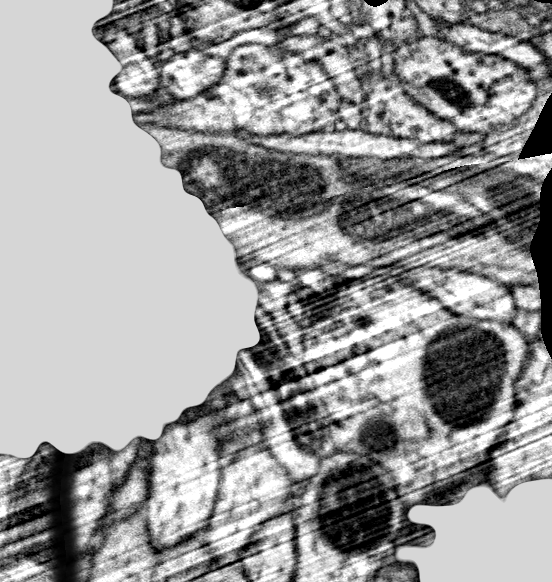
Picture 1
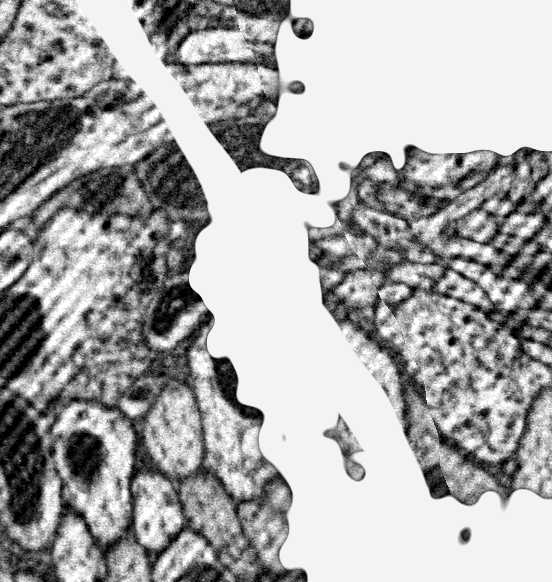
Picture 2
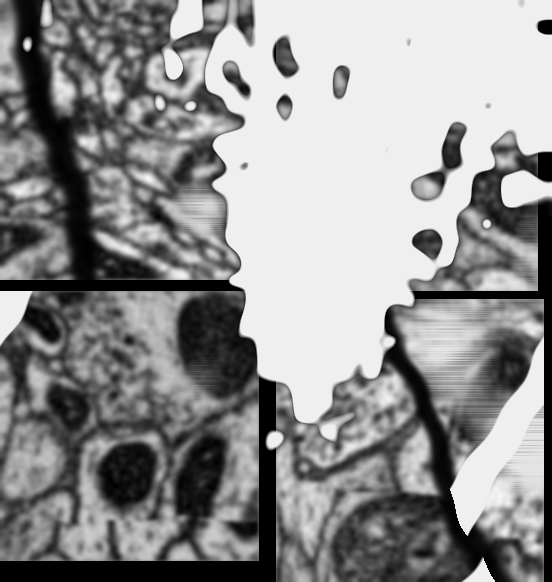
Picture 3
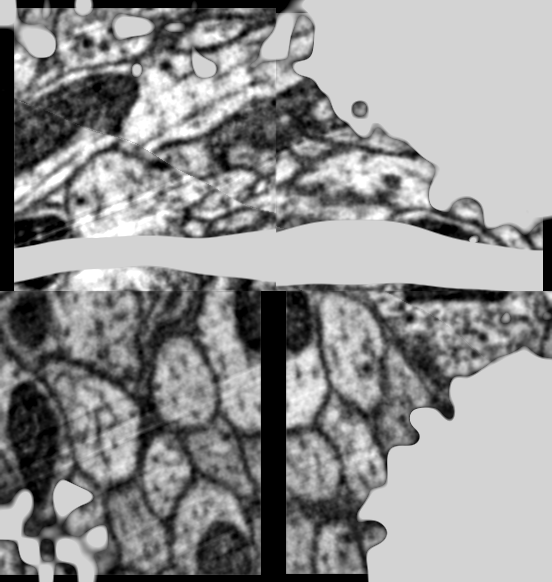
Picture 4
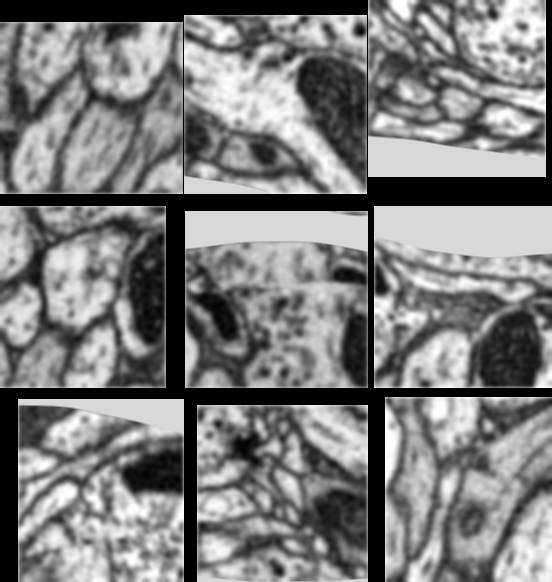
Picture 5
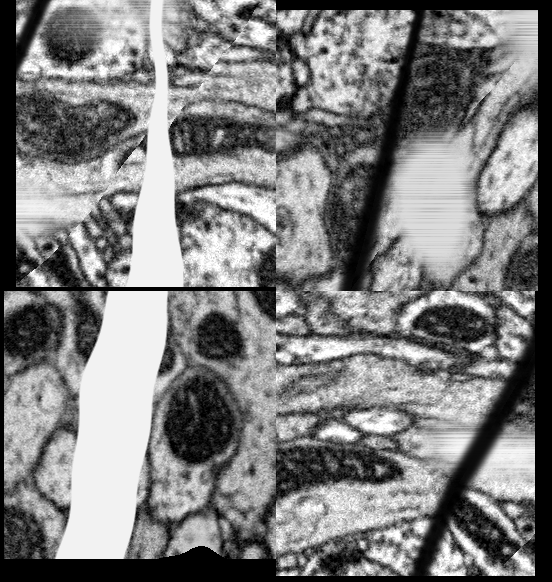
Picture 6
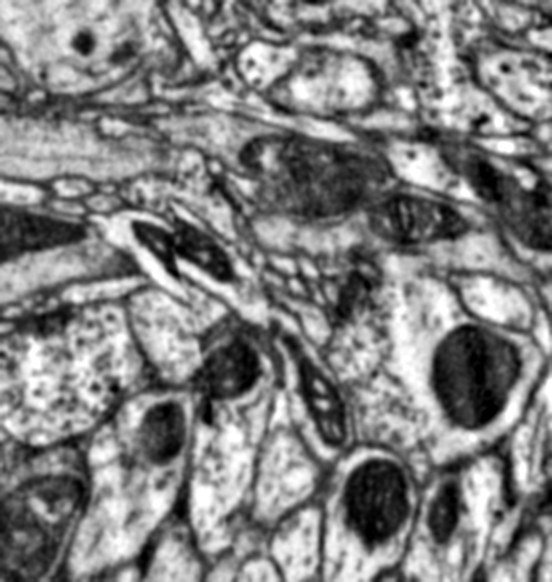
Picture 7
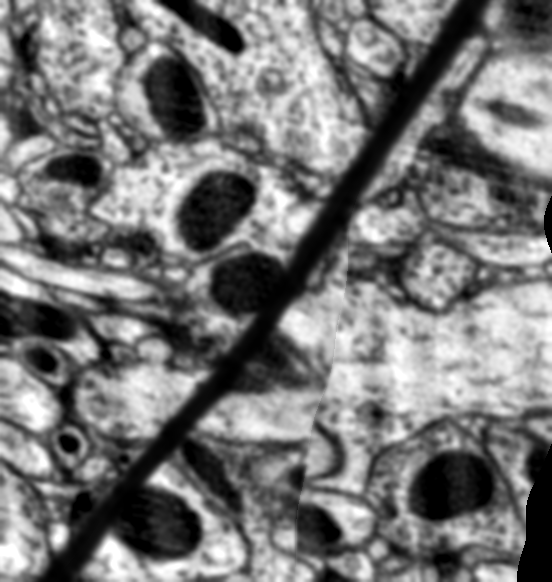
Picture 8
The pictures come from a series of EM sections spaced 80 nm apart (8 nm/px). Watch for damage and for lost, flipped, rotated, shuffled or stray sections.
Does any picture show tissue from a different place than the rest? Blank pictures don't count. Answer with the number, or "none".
8

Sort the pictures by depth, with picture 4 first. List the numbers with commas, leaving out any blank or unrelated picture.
4, 5, 2, 3, 7, 1, 6

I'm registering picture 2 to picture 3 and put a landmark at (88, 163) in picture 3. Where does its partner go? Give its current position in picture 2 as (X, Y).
(379, 171)

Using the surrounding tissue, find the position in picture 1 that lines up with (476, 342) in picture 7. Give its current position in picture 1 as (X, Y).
(462, 338)

